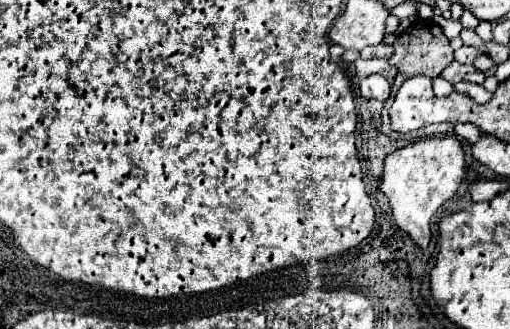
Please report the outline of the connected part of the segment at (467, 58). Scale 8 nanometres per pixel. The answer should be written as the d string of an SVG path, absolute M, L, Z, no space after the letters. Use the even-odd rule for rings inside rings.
M461 46L459 50L455 50L455 60L459 64L473 64L473 60L479 56L479 50L477 48L471 48L471 46Z

